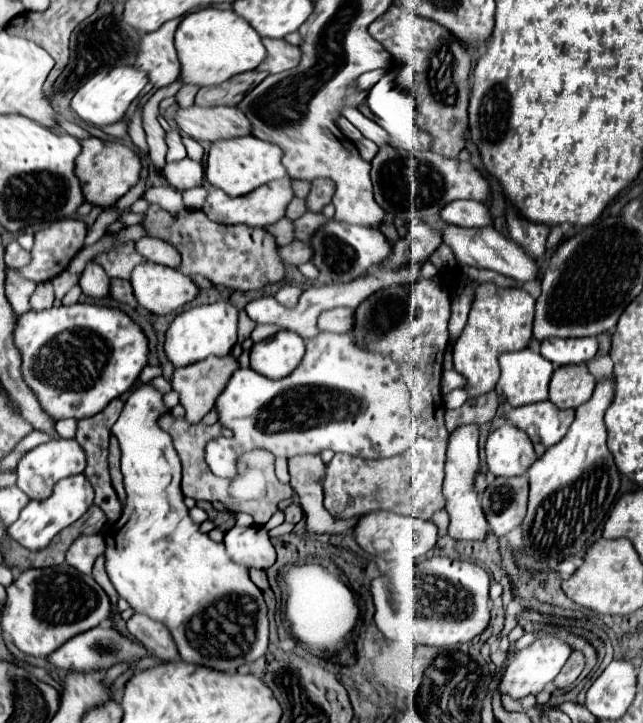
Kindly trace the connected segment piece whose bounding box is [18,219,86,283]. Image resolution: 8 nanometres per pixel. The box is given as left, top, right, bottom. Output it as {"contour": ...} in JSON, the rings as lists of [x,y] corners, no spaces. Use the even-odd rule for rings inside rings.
{"contour":[[[62,219],[36,231],[32,261],[18,273],[34,283],[50,281],[66,271],[72,257],[82,249],[86,225],[78,219]]]}

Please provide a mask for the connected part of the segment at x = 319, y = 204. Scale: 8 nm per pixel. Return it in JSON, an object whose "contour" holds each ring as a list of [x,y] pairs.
{"contour":[[[314,179],[312,189],[306,197],[306,207],[310,213],[320,213],[334,195],[334,183],[330,179]]]}

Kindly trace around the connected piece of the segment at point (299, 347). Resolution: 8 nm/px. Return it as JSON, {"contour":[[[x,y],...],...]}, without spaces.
{"contour":[[[278,331],[276,335],[254,343],[250,351],[250,367],[270,379],[290,375],[302,361],[306,341],[292,331]]]}

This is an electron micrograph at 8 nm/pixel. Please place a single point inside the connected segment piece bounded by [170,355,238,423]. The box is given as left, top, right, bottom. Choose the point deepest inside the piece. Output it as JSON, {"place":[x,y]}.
{"place":[199,384]}

